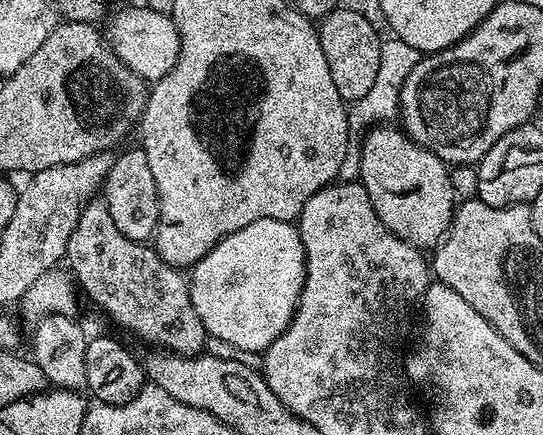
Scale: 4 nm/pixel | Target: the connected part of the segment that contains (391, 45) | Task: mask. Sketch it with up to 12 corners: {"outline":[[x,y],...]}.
{"outline":[[382,40],[378,74],[348,115],[340,181],[361,174],[361,140],[398,114],[402,85],[421,52]]}

